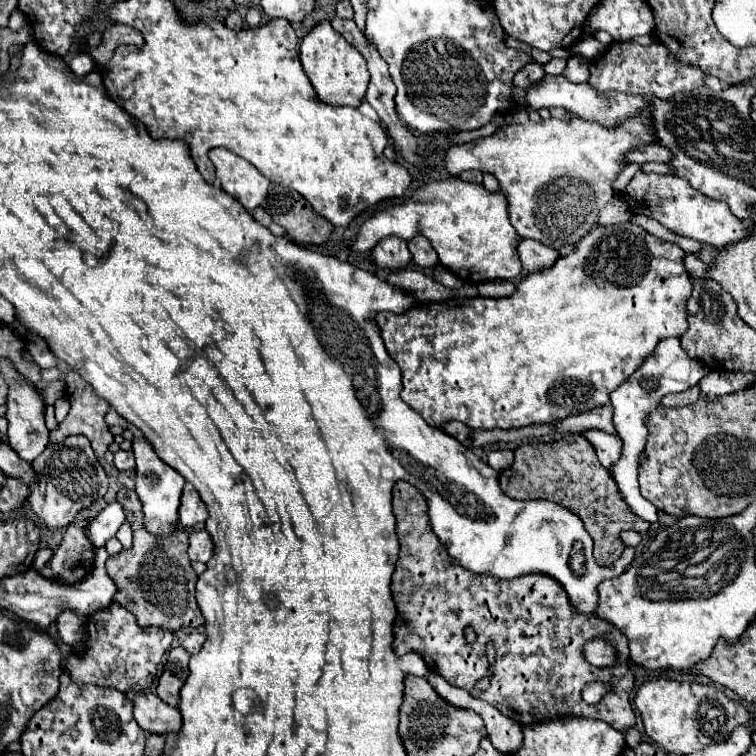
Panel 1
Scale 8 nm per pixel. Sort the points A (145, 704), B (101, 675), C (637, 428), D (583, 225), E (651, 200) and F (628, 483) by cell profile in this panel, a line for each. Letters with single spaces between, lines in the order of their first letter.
A
B
C F
D
E

